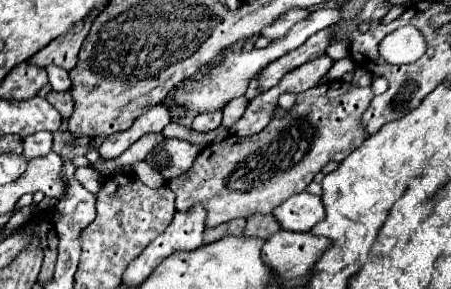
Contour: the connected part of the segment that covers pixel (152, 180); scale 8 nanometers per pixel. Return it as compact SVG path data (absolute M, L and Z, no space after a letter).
M144 161L134 163L132 167L134 167L136 175L140 175L140 181L142 181L144 185L152 187L152 189L158 189L160 185L164 185L164 183L166 183L166 179L164 179L164 177L162 177L158 171L154 171L152 167L148 167Z

